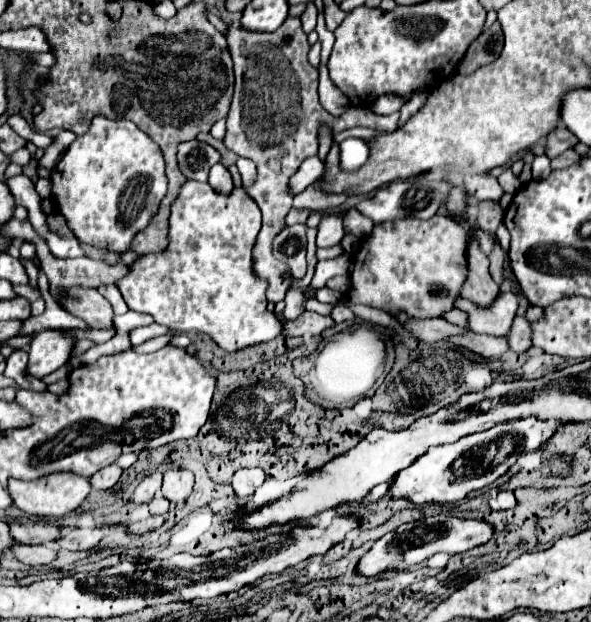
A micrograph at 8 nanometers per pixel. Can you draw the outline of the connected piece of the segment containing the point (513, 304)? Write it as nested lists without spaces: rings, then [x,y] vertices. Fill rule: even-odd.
[[[501,292],[489,306],[479,306],[467,298],[457,296],[453,308],[467,314],[467,328],[471,332],[505,336],[517,312],[517,296],[513,292]]]

